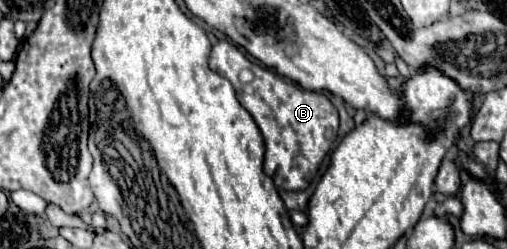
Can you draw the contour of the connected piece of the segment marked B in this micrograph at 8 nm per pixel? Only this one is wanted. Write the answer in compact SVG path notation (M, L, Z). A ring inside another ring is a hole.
M218 41L212 47L210 69L228 79L236 91L240 105L252 115L260 127L266 143L264 169L274 179L274 185L284 191L302 191L316 175L322 159L332 149L334 135L338 133L338 111L324 93L306 91L296 83L288 83L278 73L252 63L244 53L228 43ZM250 69L254 73L252 83L240 81L240 71Z

